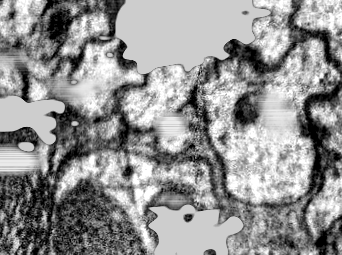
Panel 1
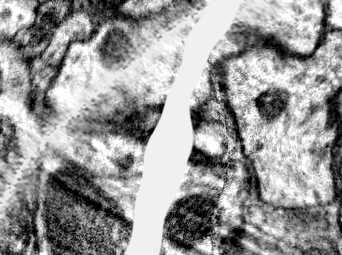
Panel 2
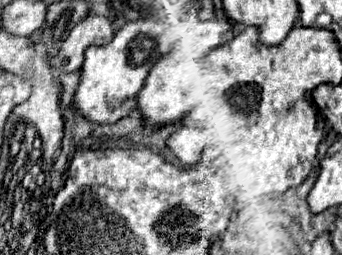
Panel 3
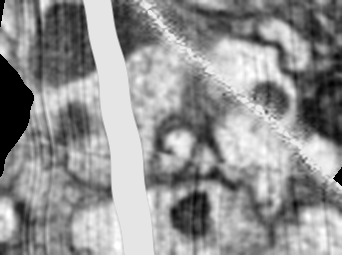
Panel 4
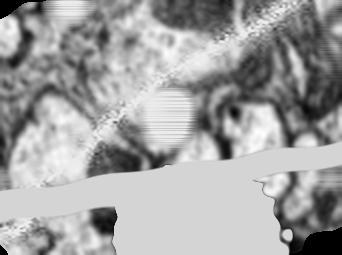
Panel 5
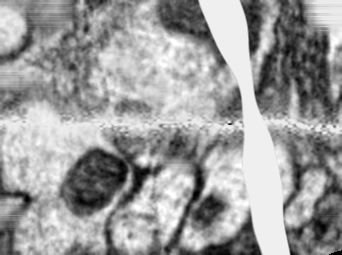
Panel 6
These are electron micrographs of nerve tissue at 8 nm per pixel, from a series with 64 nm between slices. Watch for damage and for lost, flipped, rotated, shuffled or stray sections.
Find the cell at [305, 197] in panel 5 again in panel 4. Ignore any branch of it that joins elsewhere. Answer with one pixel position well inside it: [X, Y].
[298, 55]

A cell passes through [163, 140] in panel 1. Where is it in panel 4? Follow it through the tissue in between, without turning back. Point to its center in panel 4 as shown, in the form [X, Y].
[177, 149]

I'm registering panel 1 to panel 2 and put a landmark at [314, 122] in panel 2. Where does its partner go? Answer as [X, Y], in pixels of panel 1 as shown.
[296, 127]

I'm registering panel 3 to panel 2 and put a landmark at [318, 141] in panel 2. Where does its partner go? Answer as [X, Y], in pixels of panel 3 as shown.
[300, 134]

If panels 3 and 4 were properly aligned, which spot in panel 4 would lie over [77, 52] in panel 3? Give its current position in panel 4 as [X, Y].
[274, 35]

